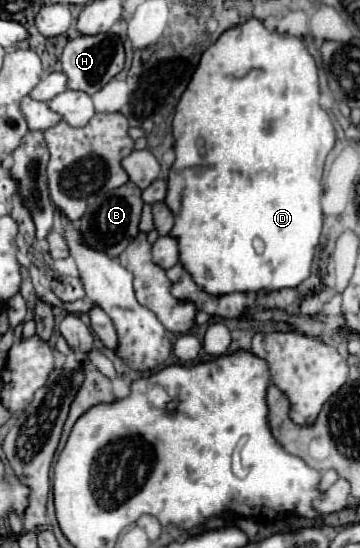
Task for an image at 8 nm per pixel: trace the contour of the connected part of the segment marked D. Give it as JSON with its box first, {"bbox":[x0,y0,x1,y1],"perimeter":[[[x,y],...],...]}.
{"bbox":[171,19,335,295],"perimeter":[[[249,19],[235,29],[225,31],[201,57],[199,67],[193,73],[191,83],[187,85],[173,117],[173,137],[175,137],[175,163],[173,171],[185,177],[185,189],[181,195],[181,211],[175,217],[175,227],[171,237],[179,243],[179,261],[187,267],[187,273],[207,291],[209,295],[227,295],[227,293],[271,293],[281,289],[295,289],[311,275],[311,263],[315,249],[321,239],[321,177],[327,153],[335,145],[335,129],[329,115],[319,107],[319,77],[315,59],[307,53],[303,39],[283,37],[279,33],[269,33],[265,25],[257,19]]]}

